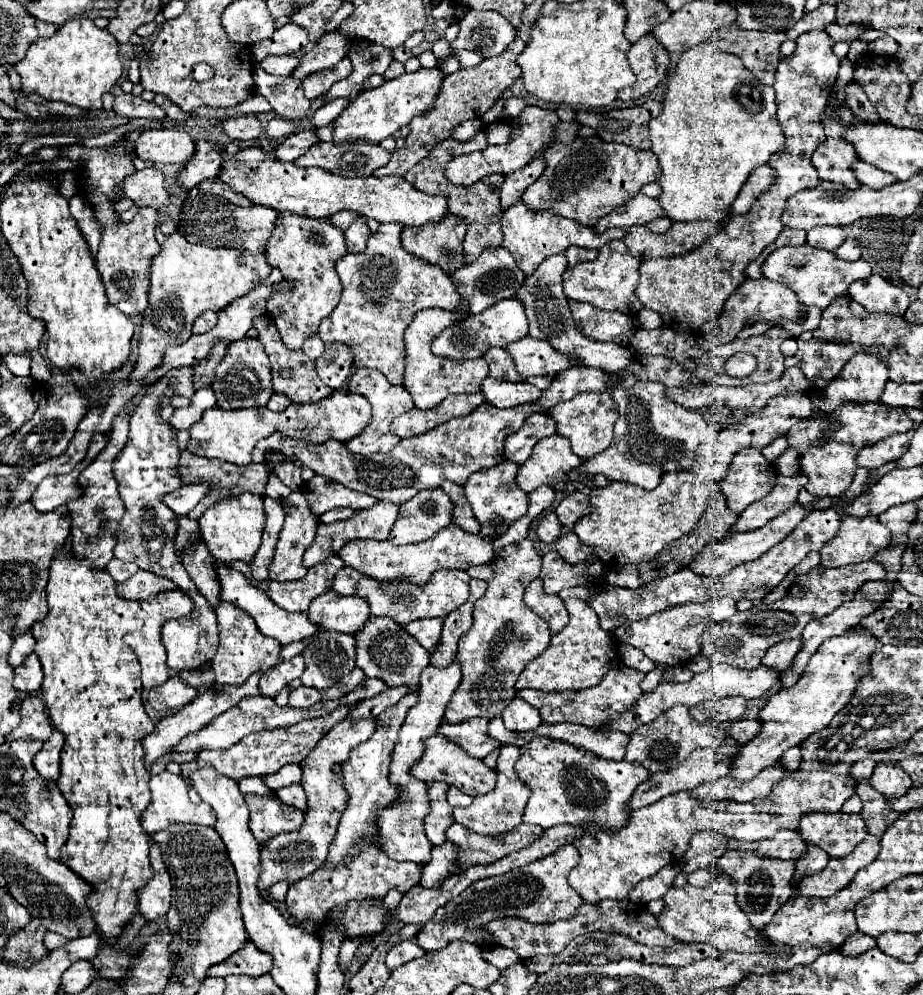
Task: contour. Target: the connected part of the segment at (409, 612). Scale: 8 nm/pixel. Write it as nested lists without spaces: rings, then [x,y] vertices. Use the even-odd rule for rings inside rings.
[[[340,569],[336,577],[332,579],[332,589],[340,595],[358,595],[368,601],[372,615],[384,615],[400,623],[402,627],[408,625],[410,621],[424,619],[424,617],[446,617],[450,611],[460,607],[468,595],[470,595],[470,575],[466,571],[436,571],[432,575],[432,581],[428,585],[418,587],[418,585],[408,585],[404,581],[396,581],[392,585],[382,585],[380,581],[366,577],[358,573],[356,569]]]

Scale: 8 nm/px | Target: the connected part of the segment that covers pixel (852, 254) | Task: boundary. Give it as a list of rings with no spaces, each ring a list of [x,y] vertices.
[[[848,237],[834,253],[836,253],[836,257],[842,257],[844,261],[856,261],[856,259],[860,259],[860,247],[858,247],[856,239],[852,239],[852,237]]]

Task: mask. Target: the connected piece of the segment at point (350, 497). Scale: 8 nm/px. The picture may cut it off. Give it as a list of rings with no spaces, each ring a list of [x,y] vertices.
[[[314,475],[310,481],[306,481],[302,485],[302,493],[312,507],[312,513],[316,513],[318,517],[336,507],[350,507],[356,511],[356,509],[370,509],[378,503],[370,495],[356,493],[356,491],[346,489],[344,485],[330,481],[328,477],[320,477],[320,475]]]

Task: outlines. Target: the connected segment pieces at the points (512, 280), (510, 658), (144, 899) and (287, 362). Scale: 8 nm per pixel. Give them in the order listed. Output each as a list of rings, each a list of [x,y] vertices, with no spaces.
[[[504,247],[484,249],[484,253],[474,263],[466,265],[464,269],[458,269],[452,275],[452,283],[454,283],[456,291],[470,303],[472,313],[480,313],[502,299],[514,297],[516,291],[520,289],[522,281],[524,281],[524,273],[518,269],[516,261],[512,259],[512,255]]]
[[[530,539],[512,543],[498,553],[496,575],[488,581],[488,591],[474,605],[472,629],[458,643],[456,659],[464,667],[464,677],[446,707],[446,723],[458,725],[472,717],[498,717],[516,697],[514,683],[522,669],[548,647],[550,629],[546,621],[530,611],[522,599],[526,585],[540,575],[540,565],[542,557]]]
[[[158,843],[150,845],[150,863],[152,863],[154,877],[142,889],[138,889],[136,895],[138,895],[138,903],[140,903],[140,913],[144,913],[144,917],[148,921],[154,921],[168,913],[170,889],[172,889],[170,875],[162,861],[162,851],[160,851]]]
[[[268,315],[258,317],[254,321],[254,327],[258,329],[258,339],[262,341],[266,353],[270,357],[270,363],[272,363],[272,383],[274,383],[276,393],[288,395],[294,403],[314,403],[314,401],[320,401],[332,393],[332,389],[328,385],[324,385],[322,379],[318,377],[314,361],[310,357],[306,357],[300,349],[288,349],[284,345],[274,321]]]

